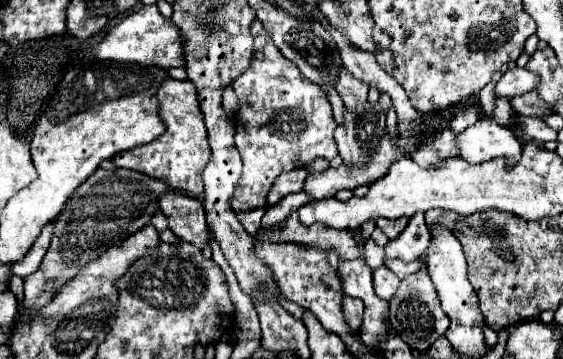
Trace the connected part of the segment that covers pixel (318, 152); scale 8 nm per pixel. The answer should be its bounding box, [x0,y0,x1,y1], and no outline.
[232,19,338,213]

